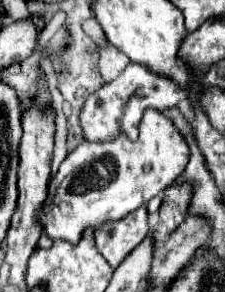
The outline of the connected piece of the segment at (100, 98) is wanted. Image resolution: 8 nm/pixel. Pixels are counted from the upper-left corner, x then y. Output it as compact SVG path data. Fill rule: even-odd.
M130 63L114 81L102 85L98 91L88 95L82 107L80 123L88 141L106 141L118 133L136 137L138 135L136 125L140 123L144 109L154 107L158 111L164 111L168 107L176 107L186 97L188 93L182 91L178 85L174 85L170 79L158 77L138 63Z

